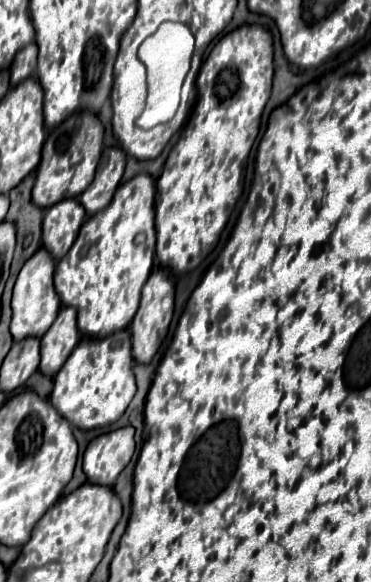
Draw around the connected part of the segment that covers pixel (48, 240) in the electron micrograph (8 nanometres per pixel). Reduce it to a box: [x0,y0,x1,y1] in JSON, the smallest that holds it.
[42,197,86,259]

